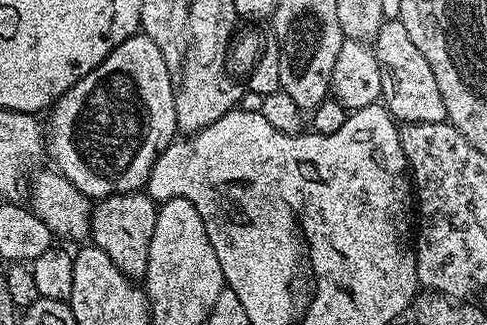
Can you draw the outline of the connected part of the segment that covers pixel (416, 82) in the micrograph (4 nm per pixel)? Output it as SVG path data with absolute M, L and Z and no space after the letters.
M399 18L383 21L373 40L373 49L381 68L381 102L396 123L433 124L447 121L445 100L441 100L433 68L429 68L429 60L421 56L421 48L409 40L409 32L405 32L405 24L401 24Z

